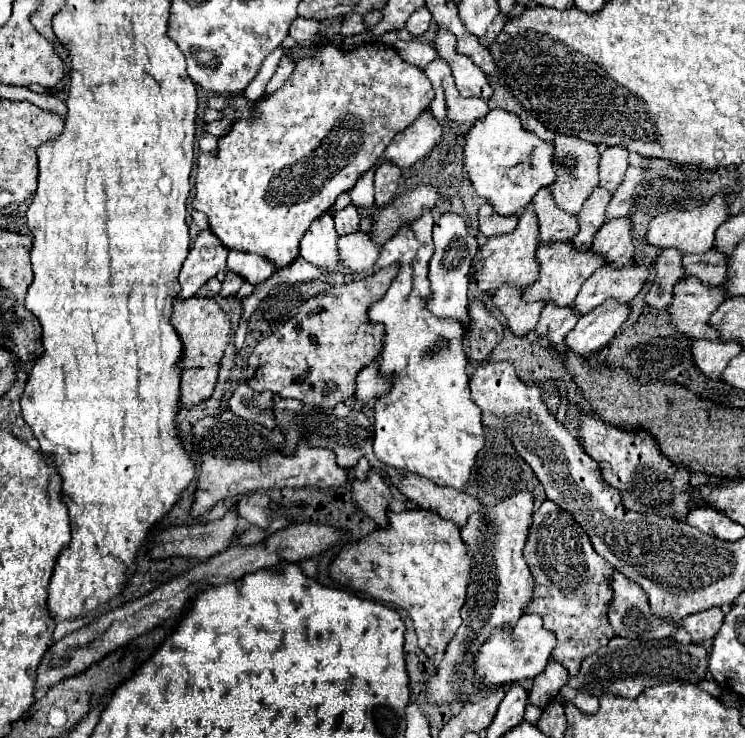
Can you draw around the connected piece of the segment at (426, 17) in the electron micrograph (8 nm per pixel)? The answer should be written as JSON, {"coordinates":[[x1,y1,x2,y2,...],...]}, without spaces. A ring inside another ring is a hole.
{"coordinates":[[424,5,410,16,406,22,405,28,410,34,420,36,428,30,431,22,432,15]]}

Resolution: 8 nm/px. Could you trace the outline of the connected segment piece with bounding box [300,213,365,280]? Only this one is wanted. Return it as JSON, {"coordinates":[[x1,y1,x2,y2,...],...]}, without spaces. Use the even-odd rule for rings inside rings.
{"coordinates":[[328,213,320,216,318,220,312,222,306,236,302,238,300,256,310,264,322,268,324,274,336,272,336,274,342,274,346,280,363,279,365,275,346,272,346,268,342,268,342,262,338,256,337,237,333,217]]}

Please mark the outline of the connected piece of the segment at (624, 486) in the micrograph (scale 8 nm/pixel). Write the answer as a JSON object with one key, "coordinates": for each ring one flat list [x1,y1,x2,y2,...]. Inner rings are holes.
{"coordinates":[[584,416,580,424,580,438,584,450,600,464,602,476,608,484,620,490,622,506,626,510,658,514,664,518,682,520,688,514,690,502,690,470,674,466,660,450,648,432,626,432,612,424,606,424,598,416]]}

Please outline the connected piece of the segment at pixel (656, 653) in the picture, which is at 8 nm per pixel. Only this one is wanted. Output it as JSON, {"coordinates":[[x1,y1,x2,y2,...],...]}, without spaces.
{"coordinates":[[616,636,602,646,598,654,592,654,582,662,580,674,570,676,568,684,560,690,560,696,584,714,594,714,598,710,598,700,608,692,624,698,638,698,650,686,666,682,698,684,704,680,706,670,708,652,700,644,680,644,674,640,626,640]]}

